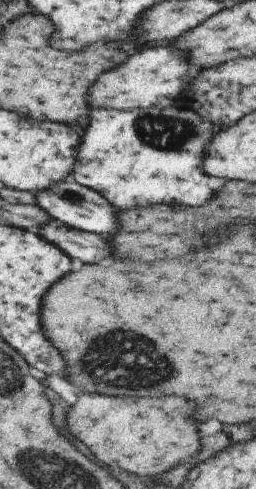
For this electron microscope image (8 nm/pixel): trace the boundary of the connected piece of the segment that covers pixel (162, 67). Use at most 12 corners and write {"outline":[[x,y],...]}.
{"outline":[[151,47],[88,87],[104,110],[163,108],[198,72],[184,53]]}

